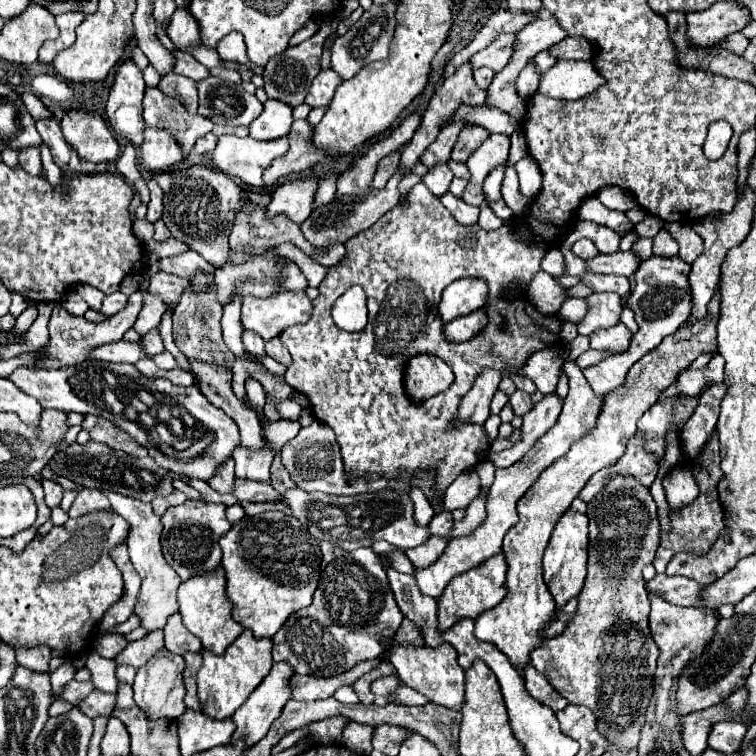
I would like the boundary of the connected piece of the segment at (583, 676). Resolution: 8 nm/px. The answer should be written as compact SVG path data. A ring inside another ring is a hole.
M610 476L604 490L588 502L588 518L588 576L582 592L578 594L578 612L560 636L544 640L544 644L532 652L532 666L544 674L554 690L570 704L586 706L596 714L598 732L608 740L608 744L636 748L640 728L644 726L644 712L648 710L652 698L656 660L660 654L648 628L650 602L644 590L646 580L642 578L642 568L654 560L660 542L656 504L650 490L632 476Z

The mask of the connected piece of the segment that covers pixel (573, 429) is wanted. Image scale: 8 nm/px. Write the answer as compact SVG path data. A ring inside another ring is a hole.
M584 378L570 380L570 392L564 398L564 408L562 408L554 428L548 430L544 436L540 436L540 440L536 440L532 452L528 452L528 456L524 456L524 460L518 460L516 464L512 464L512 468L498 468L496 470L494 482L488 490L486 520L476 530L472 530L468 536L460 536L460 538L450 540L450 544L446 546L446 550L442 552L442 556L434 564L430 564L428 568L422 568L422 570L414 568L414 580L420 588L420 592L424 592L426 596L438 598L452 578L468 572L470 568L476 568L478 564L482 564L488 558L502 552L504 534L518 522L518 512L516 512L518 500L524 496L524 492L536 482L536 478L556 458L562 458L574 442L578 442L588 432L592 432L592 428L596 426L596 420L600 416L602 404L604 404L604 396L596 396L592 392L592 388L588 388L588 382ZM572 382L576 382L576 384L572 384Z

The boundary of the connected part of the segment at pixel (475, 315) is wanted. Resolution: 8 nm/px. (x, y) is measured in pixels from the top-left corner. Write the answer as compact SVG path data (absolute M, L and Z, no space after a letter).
M480 308L480 310L472 312L472 314L468 314L468 316L460 316L460 318L452 320L452 322L448 322L446 328L444 328L444 338L446 338L448 342L452 342L452 344L466 342L466 340L470 340L474 334L478 334L478 330L480 330L484 324L486 324L486 314L484 314L484 310Z

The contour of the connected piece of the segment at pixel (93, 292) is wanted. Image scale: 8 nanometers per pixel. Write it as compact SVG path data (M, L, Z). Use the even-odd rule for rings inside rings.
M78 284L74 290L88 302L88 306L90 306L92 310L100 310L100 306L102 306L102 298L104 298L104 294L102 294L100 290L96 290L96 288L88 288L86 284L84 284L84 286Z

